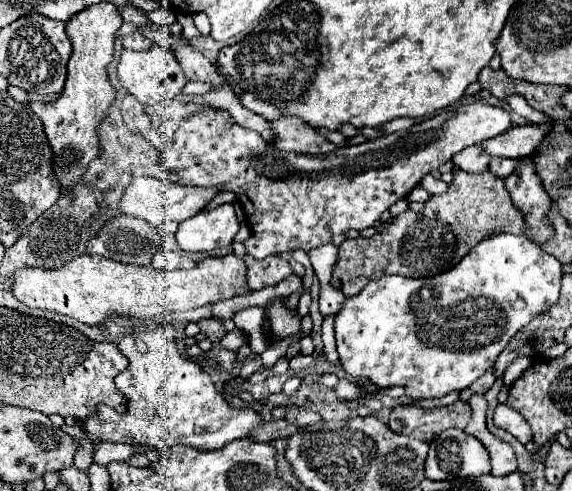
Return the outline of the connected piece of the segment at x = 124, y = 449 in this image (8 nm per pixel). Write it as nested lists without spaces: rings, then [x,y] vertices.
[[[97,440],[93,448],[93,464],[107,466],[113,460],[129,460],[135,454],[153,452],[151,448],[137,448],[133,444],[113,444],[107,440]]]

